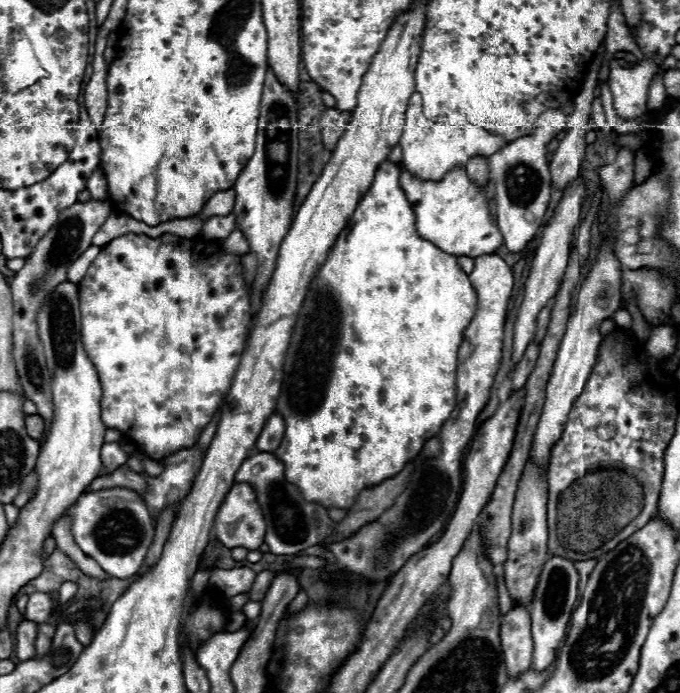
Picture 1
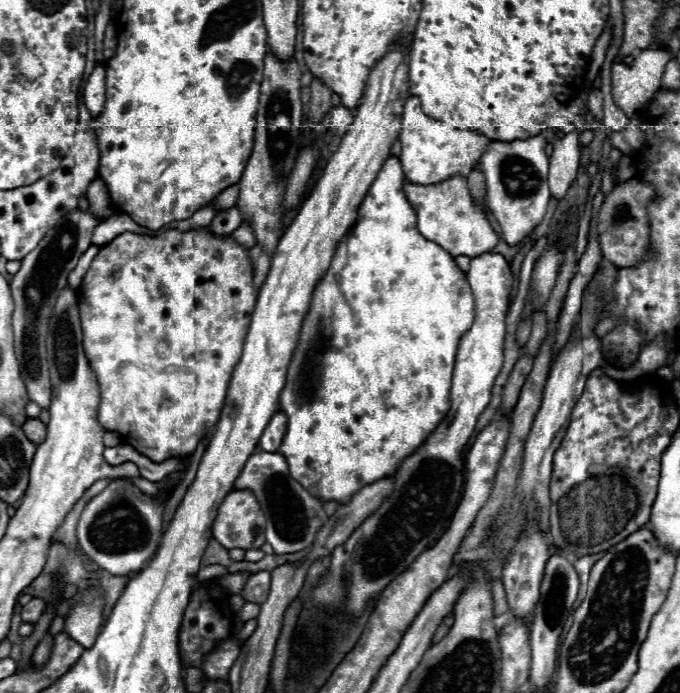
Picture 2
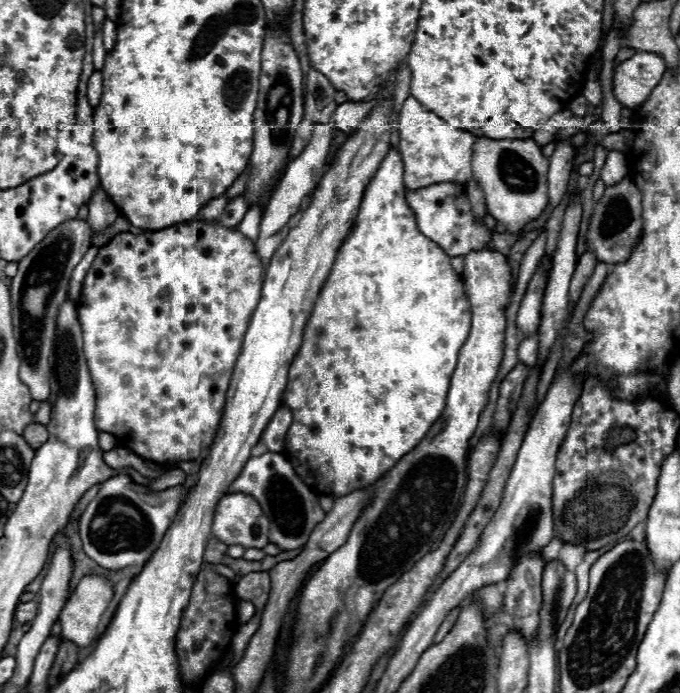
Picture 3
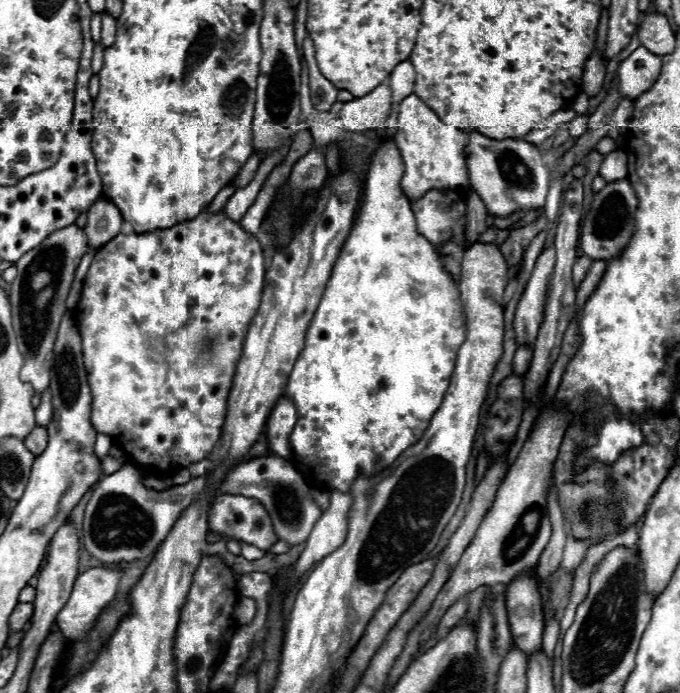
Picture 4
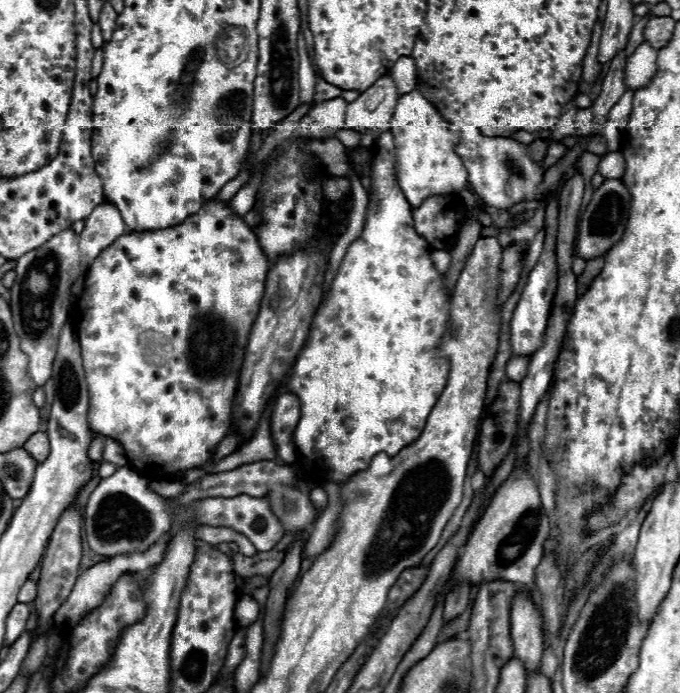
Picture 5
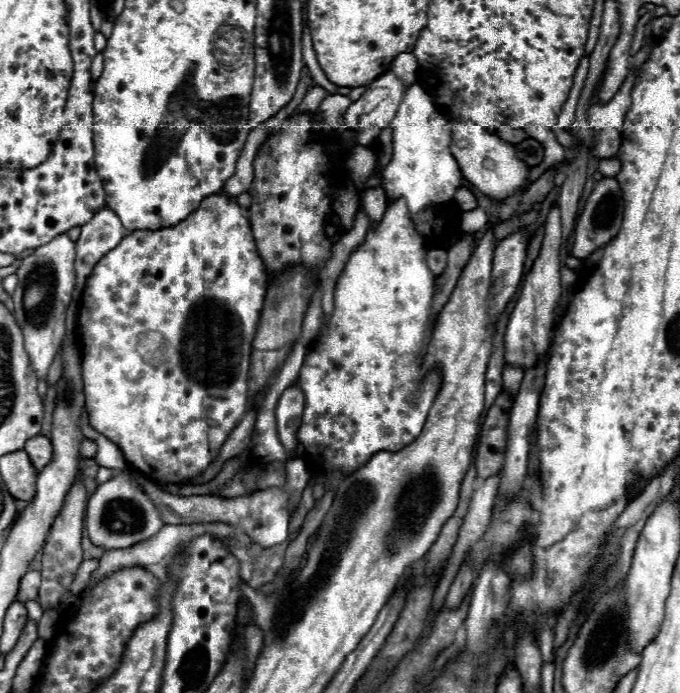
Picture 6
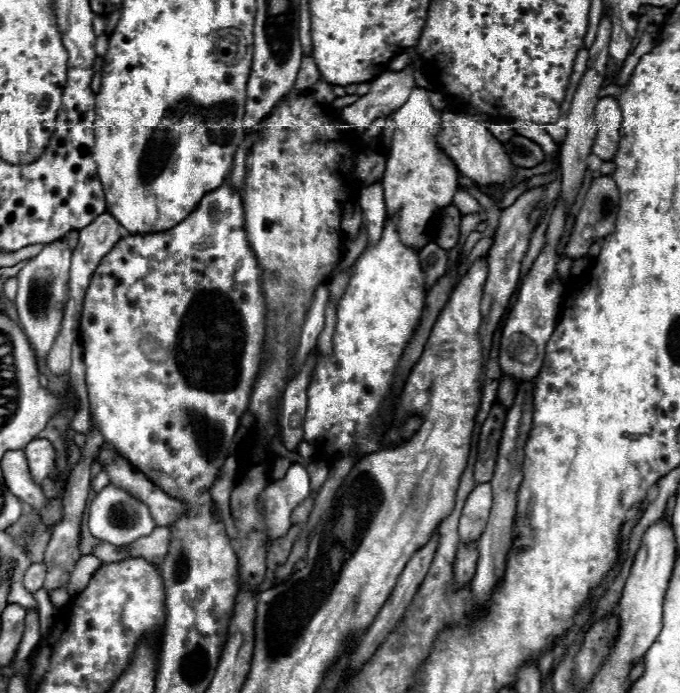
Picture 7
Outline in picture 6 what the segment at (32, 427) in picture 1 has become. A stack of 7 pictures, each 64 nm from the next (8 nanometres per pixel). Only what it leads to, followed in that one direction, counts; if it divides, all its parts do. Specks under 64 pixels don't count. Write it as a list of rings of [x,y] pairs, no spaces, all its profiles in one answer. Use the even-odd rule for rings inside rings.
[[[36,436],[36,438],[30,438],[24,446],[36,474],[44,470],[44,466],[50,464],[50,458],[52,458],[52,442],[50,438],[46,436]]]

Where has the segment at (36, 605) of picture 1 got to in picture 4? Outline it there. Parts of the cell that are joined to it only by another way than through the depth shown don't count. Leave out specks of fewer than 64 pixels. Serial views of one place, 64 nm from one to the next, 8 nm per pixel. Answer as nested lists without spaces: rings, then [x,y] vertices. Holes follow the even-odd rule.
[[[18,602],[18,606],[14,608],[14,612],[10,614],[10,622],[8,622],[8,630],[10,630],[10,634],[14,634],[14,632],[22,632],[24,624],[32,618],[32,612],[34,612],[34,604],[32,604],[32,602],[28,602],[28,604]]]

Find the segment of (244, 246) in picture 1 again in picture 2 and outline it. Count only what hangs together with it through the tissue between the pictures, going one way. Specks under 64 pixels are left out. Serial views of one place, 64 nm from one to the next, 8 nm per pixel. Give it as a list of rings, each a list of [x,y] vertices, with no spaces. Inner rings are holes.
[[[244,222],[242,226],[238,226],[238,228],[232,232],[232,236],[234,236],[242,246],[246,246],[246,248],[252,248],[252,246],[256,244],[254,230],[252,230],[252,226],[250,226],[248,222]]]

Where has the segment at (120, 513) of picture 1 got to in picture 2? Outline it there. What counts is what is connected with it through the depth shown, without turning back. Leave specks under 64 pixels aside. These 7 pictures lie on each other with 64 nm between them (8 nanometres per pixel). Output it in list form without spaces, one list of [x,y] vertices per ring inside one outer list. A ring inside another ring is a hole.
[[[124,478],[112,480],[98,496],[94,496],[80,514],[76,536],[82,552],[102,570],[114,576],[138,572],[154,556],[162,538],[162,514],[166,500],[142,494]]]

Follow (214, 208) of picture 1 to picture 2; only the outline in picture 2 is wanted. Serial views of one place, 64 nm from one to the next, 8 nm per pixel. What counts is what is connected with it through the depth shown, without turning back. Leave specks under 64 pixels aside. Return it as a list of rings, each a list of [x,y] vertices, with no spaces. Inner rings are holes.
[[[232,184],[230,188],[226,188],[222,194],[218,194],[216,196],[216,208],[218,210],[226,210],[226,208],[232,208],[234,204],[236,204],[236,200],[238,200],[238,190],[240,190],[240,186],[238,184]]]

